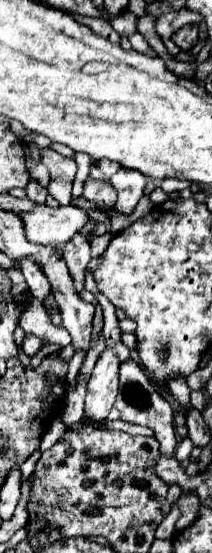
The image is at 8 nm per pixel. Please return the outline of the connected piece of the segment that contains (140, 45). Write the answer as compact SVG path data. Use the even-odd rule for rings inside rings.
M135 32L129 37L129 41L132 45L132 49L140 52L145 53L151 57L155 57L156 53L150 48L150 46L147 44L147 41L143 36L140 36L141 34L139 32Z

